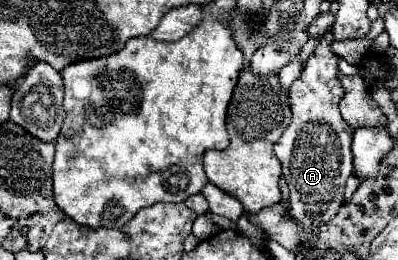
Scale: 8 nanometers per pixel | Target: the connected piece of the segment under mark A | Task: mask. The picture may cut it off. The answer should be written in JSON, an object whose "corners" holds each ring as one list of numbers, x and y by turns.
{"corners":[[320,41,308,57,300,77,290,85,292,121,274,145,274,153,282,163,284,179,290,187,288,213,310,233,314,225,330,221,338,207,344,203,344,187,350,177,352,165,352,133,354,129,344,123,338,103,344,97,340,85,338,57,332,53,330,43]]}

